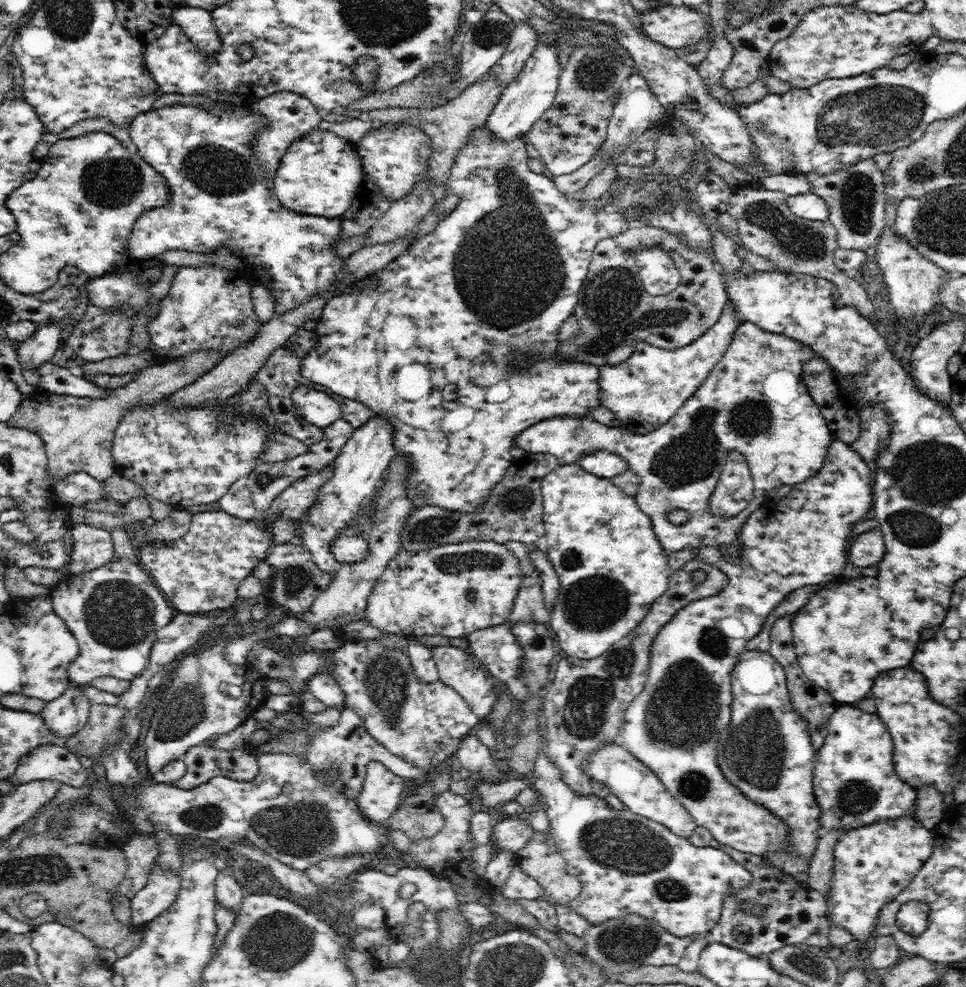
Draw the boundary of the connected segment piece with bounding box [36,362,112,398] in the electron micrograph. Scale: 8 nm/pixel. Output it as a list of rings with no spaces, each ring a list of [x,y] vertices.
[[[51,362],[40,364],[37,369],[41,373],[40,383],[37,389],[58,395],[72,395],[75,397],[102,398],[112,390],[102,389],[86,381],[84,375],[66,367],[54,365]]]

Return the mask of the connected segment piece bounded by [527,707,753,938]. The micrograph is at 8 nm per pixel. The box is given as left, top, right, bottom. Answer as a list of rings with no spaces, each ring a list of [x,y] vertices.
[[[543,707],[538,710],[540,718],[537,728],[544,744],[534,770],[527,778],[534,784],[536,791],[544,795],[541,808],[549,818],[549,833],[556,843],[556,848],[566,860],[566,871],[581,882],[580,894],[569,902],[572,910],[594,926],[610,918],[616,920],[628,914],[637,914],[657,922],[666,932],[678,938],[709,933],[720,920],[723,900],[730,893],[752,882],[750,872],[722,849],[694,846],[686,838],[676,836],[669,828],[649,818],[634,814],[626,808],[621,811],[612,810],[604,798],[594,794],[575,794],[545,754],[545,736],[548,732],[546,716],[543,715]]]

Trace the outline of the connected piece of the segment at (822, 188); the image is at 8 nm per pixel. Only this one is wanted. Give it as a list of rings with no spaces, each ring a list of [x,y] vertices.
[[[866,157],[864,160],[851,165],[848,168],[824,174],[824,176],[816,172],[808,172],[806,179],[810,183],[811,192],[824,198],[828,203],[828,219],[836,227],[837,247],[843,250],[866,251],[868,248],[877,245],[881,233],[886,228],[884,221],[884,205],[887,201],[886,193],[884,193],[886,184],[884,183],[883,171],[876,167],[873,157]]]

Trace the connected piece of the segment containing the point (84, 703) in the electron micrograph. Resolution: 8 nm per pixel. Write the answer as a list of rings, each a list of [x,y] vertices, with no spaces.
[[[71,684],[39,712],[54,737],[66,739],[86,726],[91,704],[82,691],[83,686]]]

